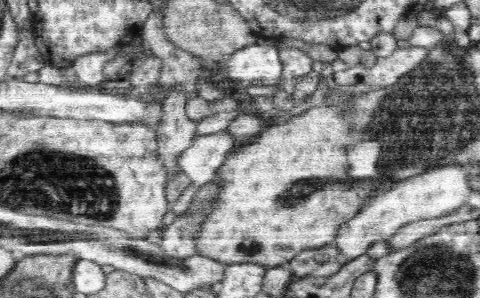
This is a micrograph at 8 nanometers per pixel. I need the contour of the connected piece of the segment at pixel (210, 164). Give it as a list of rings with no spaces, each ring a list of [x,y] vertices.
[[[227,130],[211,133],[211,135],[197,134],[192,144],[181,153],[177,168],[191,180],[190,186],[177,201],[173,203],[173,212],[183,214],[190,205],[193,195],[199,191],[201,185],[215,179],[218,170],[225,159],[237,149],[237,141]]]

